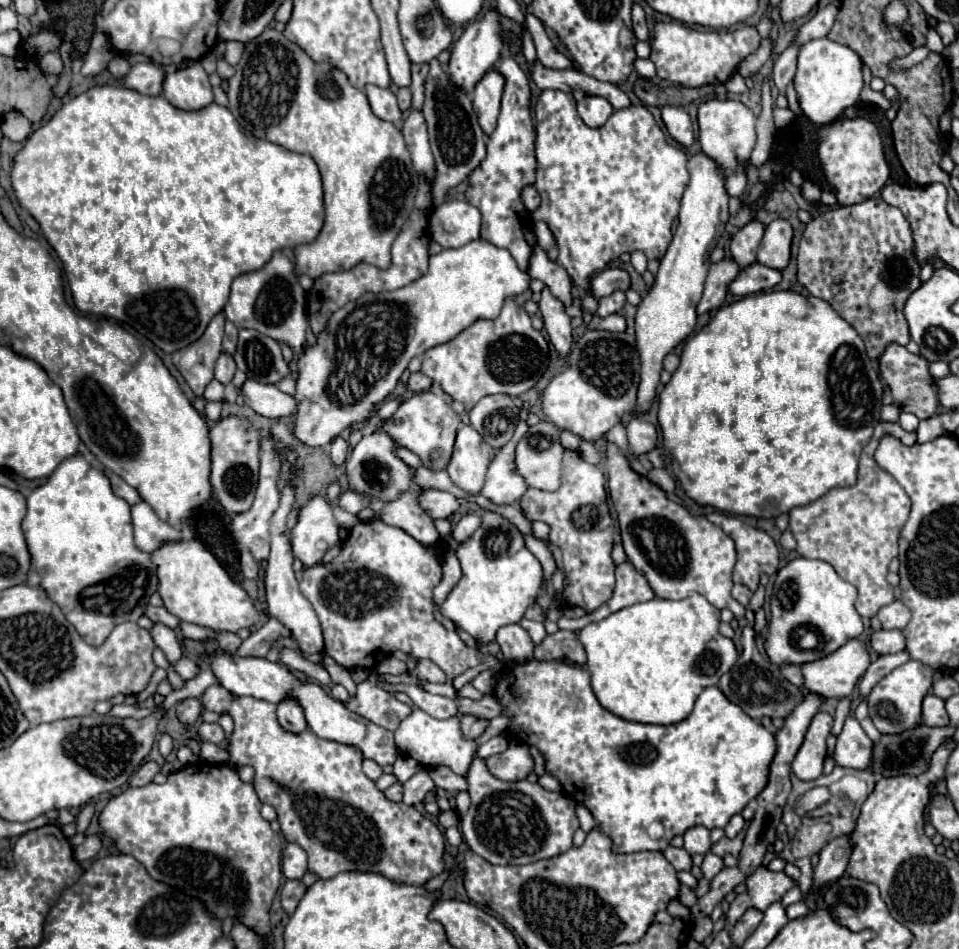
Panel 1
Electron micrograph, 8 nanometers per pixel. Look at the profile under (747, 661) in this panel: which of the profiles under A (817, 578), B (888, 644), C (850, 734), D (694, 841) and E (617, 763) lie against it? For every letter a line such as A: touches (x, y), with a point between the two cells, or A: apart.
A: touches (773, 663)
B: apart
C: apart
D: apart
E: touches (737, 704)

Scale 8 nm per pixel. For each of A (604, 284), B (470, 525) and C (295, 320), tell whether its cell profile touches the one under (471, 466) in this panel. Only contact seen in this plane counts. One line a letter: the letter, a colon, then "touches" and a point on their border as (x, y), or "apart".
A: apart
B: apart
C: apart

